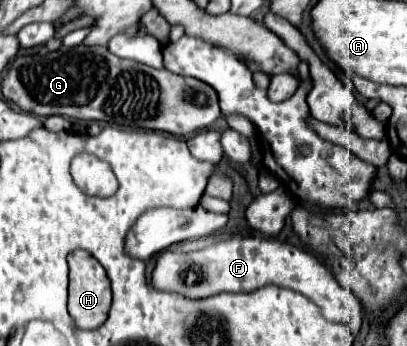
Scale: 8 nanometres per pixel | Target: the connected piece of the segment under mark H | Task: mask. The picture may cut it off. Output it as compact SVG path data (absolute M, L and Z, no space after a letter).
M75 250L67 256L69 262L69 287L67 308L79 328L97 328L107 320L107 312L111 306L111 284L103 266L83 250Z

